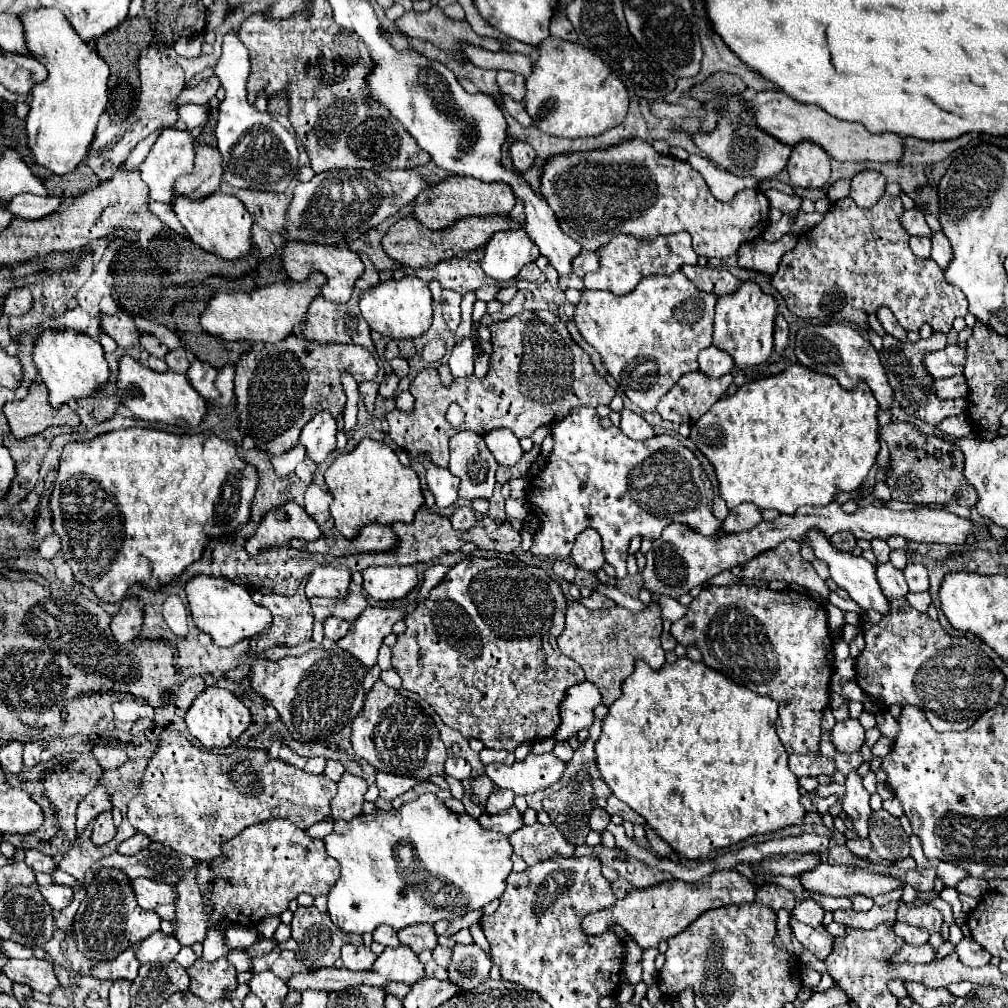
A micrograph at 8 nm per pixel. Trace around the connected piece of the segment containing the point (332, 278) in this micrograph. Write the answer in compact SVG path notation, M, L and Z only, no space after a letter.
M289 242L283 248L283 266L289 274L291 280L295 282L303 282L311 272L323 272L327 276L327 284L323 286L323 298L337 302L337 304L345 304L351 300L353 288L357 278L363 274L365 266L361 262L361 258L347 250L347 248L333 248L333 246L321 246L321 244L303 244L303 242Z

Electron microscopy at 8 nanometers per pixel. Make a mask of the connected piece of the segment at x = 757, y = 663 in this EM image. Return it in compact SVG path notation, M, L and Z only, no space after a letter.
M755 584L705 586L701 594L691 602L687 614L681 620L673 622L671 634L677 638L679 644L699 648L703 662L709 668L761 696L771 696L779 702L775 732L787 752L819 752L821 716L825 706L829 704L829 680L833 672L833 640L829 638L827 612L819 602L801 592L777 592L759 588Z

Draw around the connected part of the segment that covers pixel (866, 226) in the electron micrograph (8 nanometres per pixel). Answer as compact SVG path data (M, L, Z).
M885 194L873 208L867 208L867 210L859 208L851 198L843 198L843 200L833 202L831 208L829 208L829 212L825 214L825 220L823 220L821 224L817 224L817 226L813 226L811 230L799 234L799 240L797 240L795 248L793 248L791 252L783 254L783 258L781 258L781 262L779 262L777 274L771 278L771 286L785 298L785 304L787 304L789 312L793 312L793 314L799 316L799 318L823 318L823 320L829 320L829 322L851 322L851 324L857 324L857 326L863 328L863 330L869 330L871 326L869 326L869 322L867 322L867 316L869 316L869 314L875 314L881 306L887 306L887 308L895 314L895 318L901 322L901 326L903 326L905 330L919 330L923 324L931 324L931 328L933 328L935 332L947 334L947 332L951 330L953 320L955 320L957 316L965 316L965 314L967 314L967 298L961 294L961 290L959 290L957 286L947 284L947 280L943 278L943 270L941 270L931 258L917 258L917 256L911 252L911 248L909 248L909 234L907 234L907 232L903 230L903 226L899 224L899 216L901 216L901 214L903 214L901 198L899 198L899 196L889 196L889 194Z

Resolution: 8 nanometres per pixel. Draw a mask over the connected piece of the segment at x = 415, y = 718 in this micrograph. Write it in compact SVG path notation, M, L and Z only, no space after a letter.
M381 680L375 682L365 698L363 712L353 720L351 742L355 756L367 760L381 772L411 776L415 780L427 780L433 774L445 776L443 762L447 758L447 748L439 738L433 718L415 700L401 696Z

